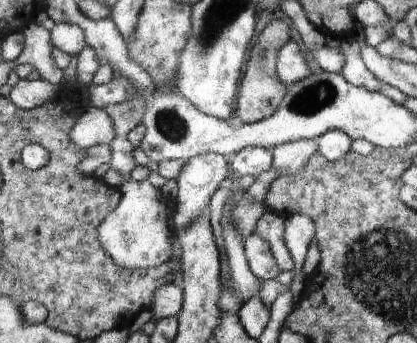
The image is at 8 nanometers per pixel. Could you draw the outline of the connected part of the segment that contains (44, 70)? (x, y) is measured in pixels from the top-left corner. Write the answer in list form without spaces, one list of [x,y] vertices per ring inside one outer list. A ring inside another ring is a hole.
[[[35,20],[25,30],[25,50],[16,59],[16,64],[32,64],[43,79],[54,85],[63,84],[63,70],[57,66],[53,58],[55,48],[50,30],[42,27]]]

